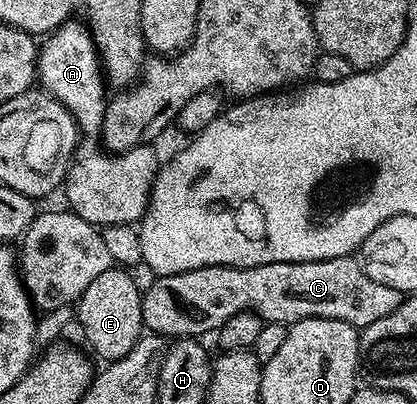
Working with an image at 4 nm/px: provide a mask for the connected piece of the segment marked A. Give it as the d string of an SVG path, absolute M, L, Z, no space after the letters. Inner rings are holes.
M67 21L41 40L38 49L37 82L60 105L64 105L78 122L85 138L74 152L74 162L66 174L64 192L69 210L99 229L137 224L150 204L150 190L158 175L160 158L153 146L137 147L112 153L100 148L99 136L108 102L108 84L104 78L102 61L90 28L85 22ZM86 135L90 139L86 139Z

